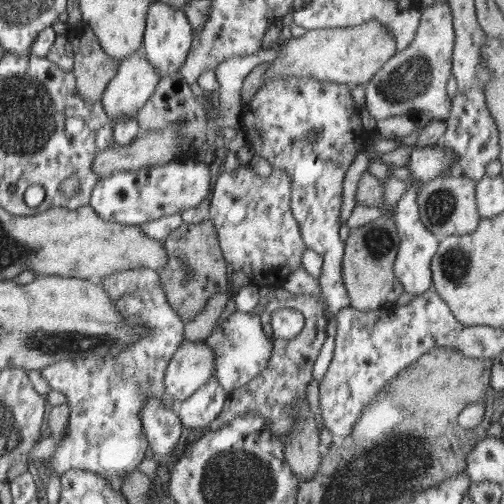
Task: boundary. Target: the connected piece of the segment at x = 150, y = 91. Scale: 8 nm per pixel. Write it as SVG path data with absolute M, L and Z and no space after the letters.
M141 47L119 64L118 74L108 83L102 98L114 128L118 118L135 118L154 94L160 74Z

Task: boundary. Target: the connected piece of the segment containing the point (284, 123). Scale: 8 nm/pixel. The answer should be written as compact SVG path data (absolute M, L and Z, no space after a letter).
M282 75L260 87L240 116L241 129L246 134L249 145L254 148L254 154L268 160L273 170L284 170L289 176L292 188L290 208L299 225L304 245L322 256L323 266L319 281L322 296L333 314L334 322L337 322L336 315L342 308L350 308L341 272L345 255L345 245L339 236L340 206L342 206L342 190L344 190L342 186L344 186L346 170L356 160L360 151L365 150L373 134L362 124L360 106L356 105L350 93L351 88L352 85L320 81L312 77Z

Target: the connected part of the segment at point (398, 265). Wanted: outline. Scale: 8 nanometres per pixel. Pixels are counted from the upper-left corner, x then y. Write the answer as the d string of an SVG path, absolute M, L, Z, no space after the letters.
M408 182L405 193L396 204L396 214L392 214L397 226L397 234L399 235L400 245L397 251L396 259L394 260L393 272L404 292L407 292L411 297L419 296L426 290L429 290L432 285L432 270L431 263L434 254L439 247L437 237L429 232L424 227L420 220L418 208L418 185Z

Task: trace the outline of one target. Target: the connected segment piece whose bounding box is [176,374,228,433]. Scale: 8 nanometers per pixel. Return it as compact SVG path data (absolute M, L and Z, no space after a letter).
M214 374L208 383L182 402L176 412L186 428L193 428L199 433L207 429L212 420L216 420L227 396L226 390L217 383L217 375Z

